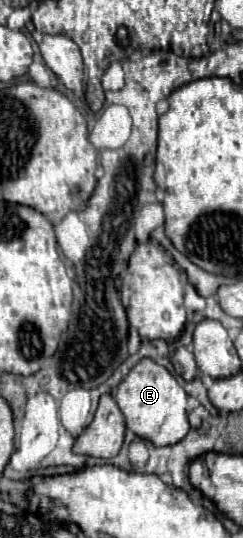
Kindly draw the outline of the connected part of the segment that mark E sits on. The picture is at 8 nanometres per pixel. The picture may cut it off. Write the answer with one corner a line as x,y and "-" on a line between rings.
142,358
130,370
130,374
118,386
114,398
126,418
126,426
136,436
150,440
154,446
168,446
180,442
190,432
190,422
186,412
186,402
188,402
186,390
176,382
176,378
164,366
156,364
150,358

